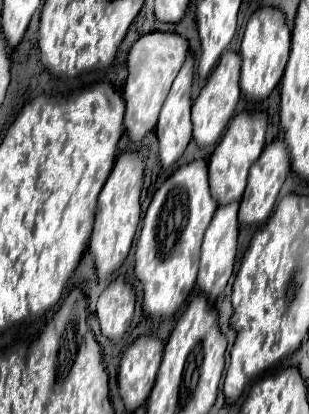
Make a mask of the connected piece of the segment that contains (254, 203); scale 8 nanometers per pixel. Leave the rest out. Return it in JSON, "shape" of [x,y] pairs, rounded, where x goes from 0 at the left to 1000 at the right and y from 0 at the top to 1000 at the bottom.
{"shape":[[[883,338],[877,348],[858,353],[845,377],[832,382],[832,391],[806,411],[799,454],[786,464],[780,498],[773,498],[773,536],[780,541],[845,541],[877,522],[896,469],[909,459],[909,444],[929,430],[929,415],[935,415],[935,362],[916,338]]]}

